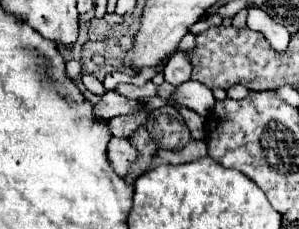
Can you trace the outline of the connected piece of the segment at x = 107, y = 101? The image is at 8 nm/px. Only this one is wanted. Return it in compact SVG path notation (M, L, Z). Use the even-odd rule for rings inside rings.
M106 92L100 102L94 106L94 118L98 122L110 122L114 116L124 116L124 114L134 114L138 110L136 100L128 100L116 92Z

